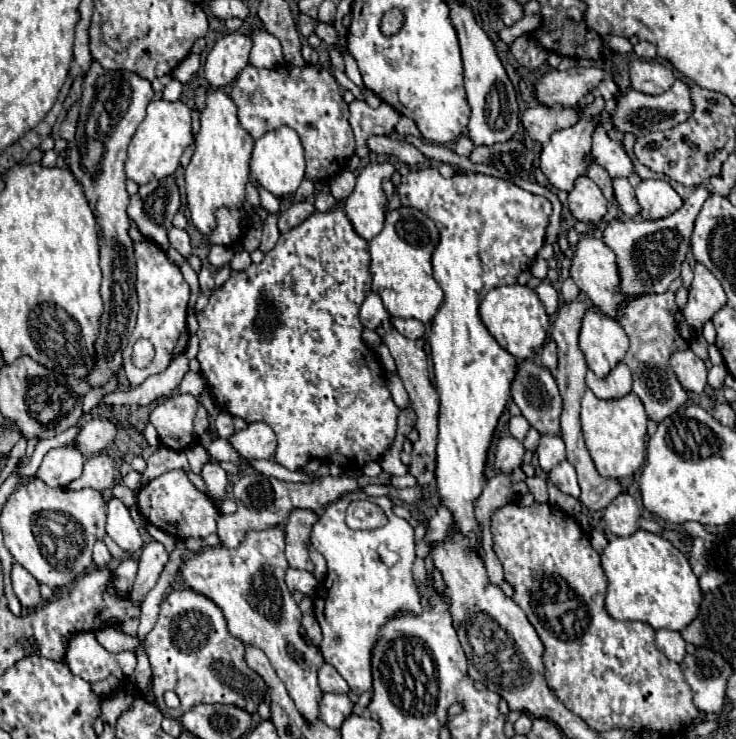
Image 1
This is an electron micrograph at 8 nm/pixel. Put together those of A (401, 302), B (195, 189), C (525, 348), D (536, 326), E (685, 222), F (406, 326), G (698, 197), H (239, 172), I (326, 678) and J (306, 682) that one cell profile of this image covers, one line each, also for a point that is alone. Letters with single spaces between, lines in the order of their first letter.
A
B H
C D
E G
F
I
J

